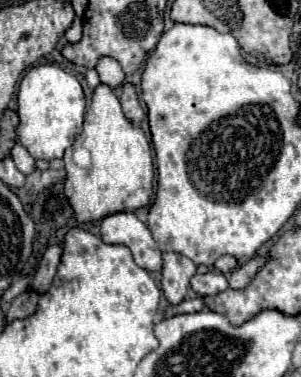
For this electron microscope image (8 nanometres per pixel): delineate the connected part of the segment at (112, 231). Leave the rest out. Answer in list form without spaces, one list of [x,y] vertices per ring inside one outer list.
[[[116,213],[100,223],[102,241],[108,245],[124,245],[130,249],[134,263],[146,271],[160,271],[162,257],[150,229],[134,213]]]

